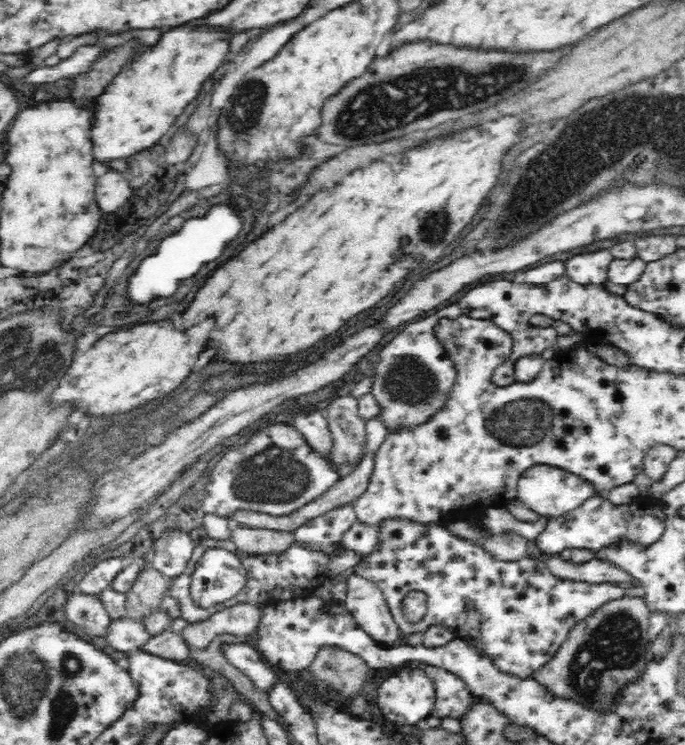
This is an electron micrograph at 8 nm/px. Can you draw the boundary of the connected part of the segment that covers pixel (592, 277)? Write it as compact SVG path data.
M609 250L576 254L566 260L565 274L580 284L593 282L603 285L608 281L608 269L613 259Z

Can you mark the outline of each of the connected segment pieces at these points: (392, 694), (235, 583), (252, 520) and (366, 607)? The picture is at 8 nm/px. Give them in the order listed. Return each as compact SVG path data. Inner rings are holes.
M398 670L386 678L378 690L376 702L386 720L398 725L416 724L433 712L435 690L424 670Z
M207 550L192 564L190 589L200 606L212 606L236 596L247 580L247 572L240 559L230 551Z
M377 450L366 451L360 464L352 472L345 472L342 478L334 484L333 488L330 488L327 492L321 494L316 500L307 502L304 506L297 508L294 512L276 516L274 514L266 514L258 511L242 511L235 516L235 524L252 528L267 528L293 533L297 528L300 528L300 526L306 524L306 522L313 518L327 515L330 511L346 505L352 506L359 498L362 498L362 495L367 492L368 486L370 486L372 480L374 480L376 453Z
M349 572L346 608L356 617L361 628L374 640L393 644L399 637L399 625L395 621L382 589L375 581Z

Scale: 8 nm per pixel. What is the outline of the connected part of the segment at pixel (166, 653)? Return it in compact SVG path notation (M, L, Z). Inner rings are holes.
M164 631L150 640L143 648L150 654L176 661L190 661L190 643L184 639L182 631Z

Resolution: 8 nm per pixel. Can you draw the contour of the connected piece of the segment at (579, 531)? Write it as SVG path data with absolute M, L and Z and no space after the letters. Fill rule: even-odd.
M600 494L588 496L570 512L555 519L548 519L540 534L534 539L543 554L561 553L564 548L590 548L600 550L604 544L616 540L616 536L630 536L642 540L644 544L658 540L664 530L665 516L658 506L638 506L630 504L614 504Z

